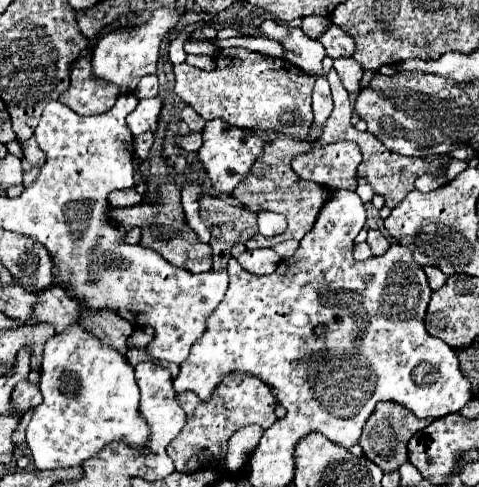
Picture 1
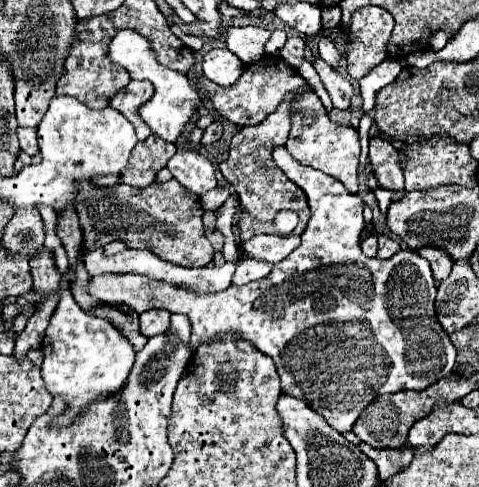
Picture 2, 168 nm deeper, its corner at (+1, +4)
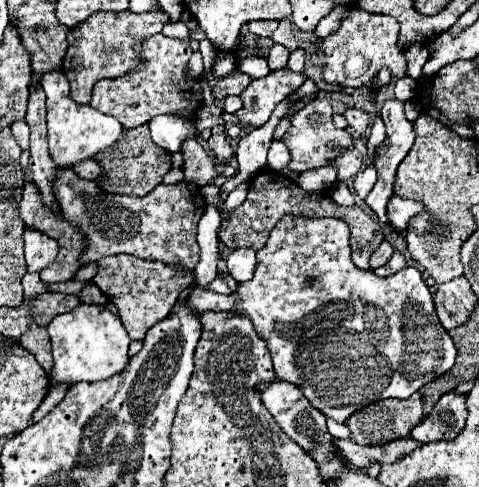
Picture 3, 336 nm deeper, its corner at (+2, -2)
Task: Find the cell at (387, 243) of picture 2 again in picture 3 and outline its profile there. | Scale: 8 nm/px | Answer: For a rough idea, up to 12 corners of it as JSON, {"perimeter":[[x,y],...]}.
{"perimeter":[[394,252],[386,266],[374,270],[384,278],[406,268],[406,260],[400,252]]}

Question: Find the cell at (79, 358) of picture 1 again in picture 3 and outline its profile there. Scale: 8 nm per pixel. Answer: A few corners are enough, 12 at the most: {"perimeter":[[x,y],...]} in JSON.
{"perimeter":[[104,304],[56,316],[52,380],[106,380],[128,332]]}

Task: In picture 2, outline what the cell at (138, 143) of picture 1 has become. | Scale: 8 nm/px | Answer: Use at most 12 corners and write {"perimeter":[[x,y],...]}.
{"perimeter":[[149,80],[129,82],[119,90],[111,108],[135,126],[139,142],[151,136],[151,128],[137,110],[153,96]]}

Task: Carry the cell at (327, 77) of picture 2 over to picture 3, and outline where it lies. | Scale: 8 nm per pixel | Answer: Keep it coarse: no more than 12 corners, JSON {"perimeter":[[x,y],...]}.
{"perimeter":[[346,110],[344,118],[356,136],[364,136],[370,126],[366,110]]}

